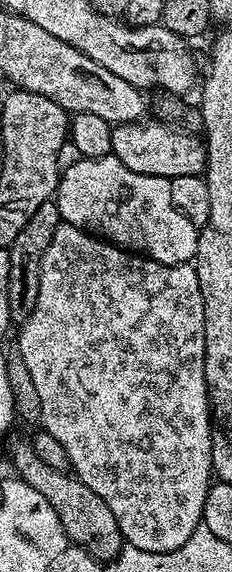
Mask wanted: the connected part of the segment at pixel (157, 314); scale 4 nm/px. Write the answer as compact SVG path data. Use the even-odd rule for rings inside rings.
M62 224L54 232L54 240L50 240L50 248L46 248L46 256L42 256L42 268L38 280L38 304L34 304L34 312L30 312L30 316L19 330L18 349L30 370L35 387L38 388L41 401L40 422L47 434L54 436L54 440L58 440L60 449L66 452L71 473L80 478L82 484L86 484L86 488L98 492L98 496L106 500L106 508L114 512L114 520L118 520L118 528L127 545L142 548L142 552L155 554L174 552L182 548L182 544L186 544L186 540L194 536L194 532L204 521L208 487L214 481L212 469L214 427L212 427L213 419L210 417L208 385L204 375L204 349L206 348L204 301L195 265L158 264L152 258L121 250L119 246L105 242L104 239L88 233L87 230Z

